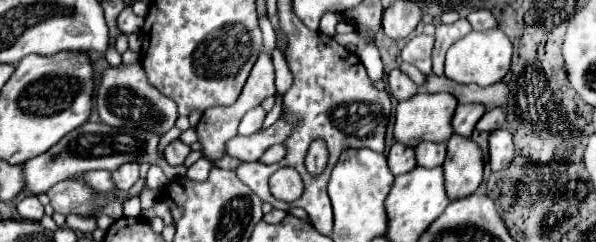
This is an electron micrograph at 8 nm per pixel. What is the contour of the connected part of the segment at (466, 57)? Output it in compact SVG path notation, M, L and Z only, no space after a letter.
M473 30L447 50L445 76L459 84L489 86L489 84L501 82L511 68L511 54L513 54L511 40L501 30L485 30L485 32Z

